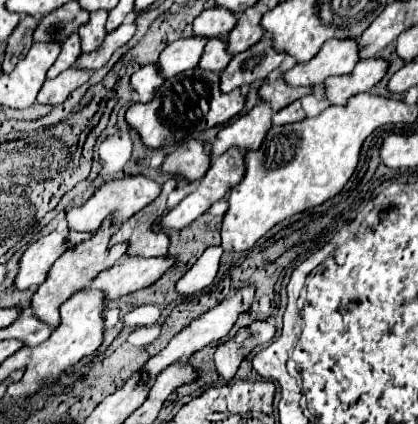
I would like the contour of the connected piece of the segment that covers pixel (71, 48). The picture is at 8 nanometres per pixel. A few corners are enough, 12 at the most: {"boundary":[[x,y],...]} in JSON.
{"boundary":[[72,34],[48,70],[48,80],[74,66],[80,56],[80,38]]}

